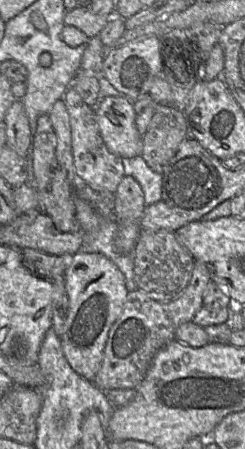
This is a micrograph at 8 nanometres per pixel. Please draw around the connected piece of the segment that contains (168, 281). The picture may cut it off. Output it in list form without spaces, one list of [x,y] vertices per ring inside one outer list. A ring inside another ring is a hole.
[[[141,230],[134,249],[134,282],[137,288],[152,299],[169,303],[178,298],[188,285],[193,272],[195,259],[184,247],[175,231]]]

